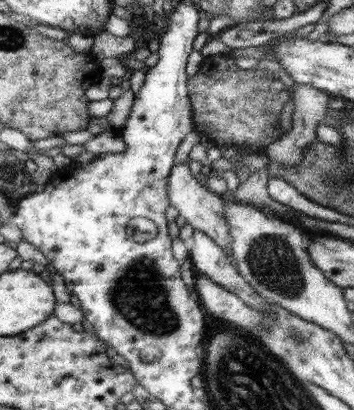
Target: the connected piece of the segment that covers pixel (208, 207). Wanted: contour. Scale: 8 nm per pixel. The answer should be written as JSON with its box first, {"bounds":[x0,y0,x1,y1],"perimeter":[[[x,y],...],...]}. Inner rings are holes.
{"bounds":[167,162,231,254],"perimeter":[[[188,162],[175,165],[170,172],[167,191],[170,192],[170,201],[173,205],[175,215],[185,217],[186,223],[189,223],[193,230],[201,231],[211,237],[216,245],[219,245],[225,252],[231,254],[230,232],[227,228],[226,212],[223,211],[226,205],[226,197],[211,191],[203,182],[201,177],[195,177],[190,173]]]}

